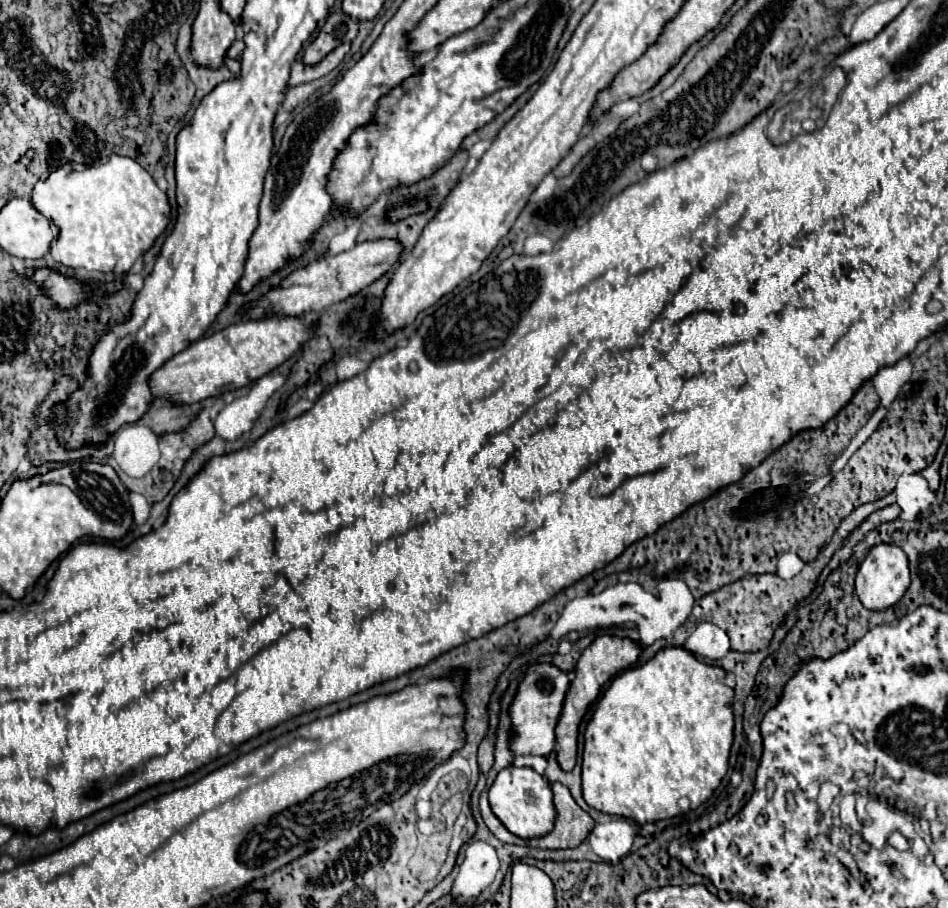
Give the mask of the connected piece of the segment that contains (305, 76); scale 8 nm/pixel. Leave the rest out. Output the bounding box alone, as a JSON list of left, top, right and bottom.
[290,43,350,87]

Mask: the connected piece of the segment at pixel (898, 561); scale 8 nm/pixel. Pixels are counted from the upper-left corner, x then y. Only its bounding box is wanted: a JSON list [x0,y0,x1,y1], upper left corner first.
[856,545,910,611]

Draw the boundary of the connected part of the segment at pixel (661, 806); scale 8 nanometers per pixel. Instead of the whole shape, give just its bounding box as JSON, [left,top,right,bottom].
[582,647,734,825]

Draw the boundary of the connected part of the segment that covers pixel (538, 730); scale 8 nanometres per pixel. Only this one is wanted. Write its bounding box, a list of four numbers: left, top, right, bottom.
[510,663,570,755]

